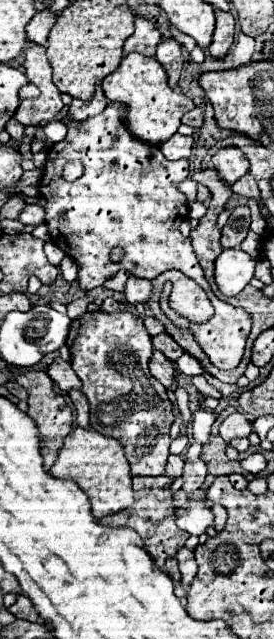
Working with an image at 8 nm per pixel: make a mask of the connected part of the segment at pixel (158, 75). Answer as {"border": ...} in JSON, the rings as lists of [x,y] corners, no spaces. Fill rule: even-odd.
{"border":[[[130,53],[122,59],[120,67],[104,77],[102,89],[108,101],[118,101],[126,105],[126,129],[140,141],[148,145],[162,145],[168,141],[180,127],[180,119],[186,111],[194,109],[192,99],[188,99],[184,93],[174,91],[168,85],[166,71],[162,71],[162,65],[152,59],[144,57],[140,53]]]}

